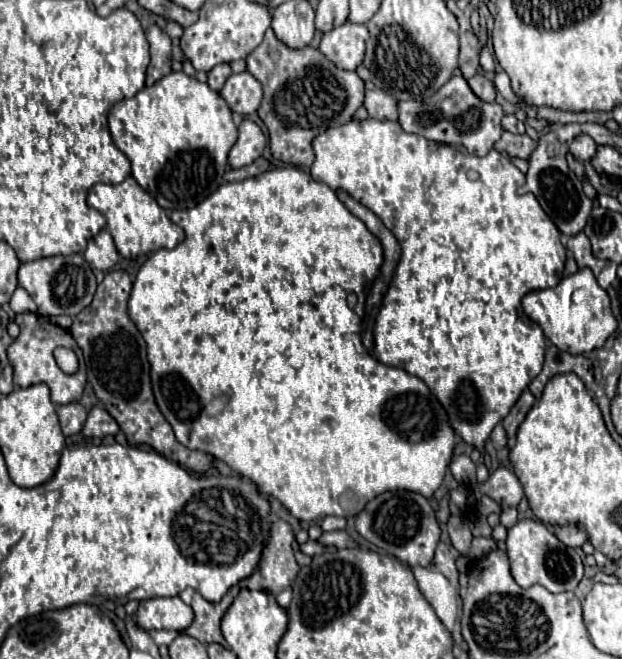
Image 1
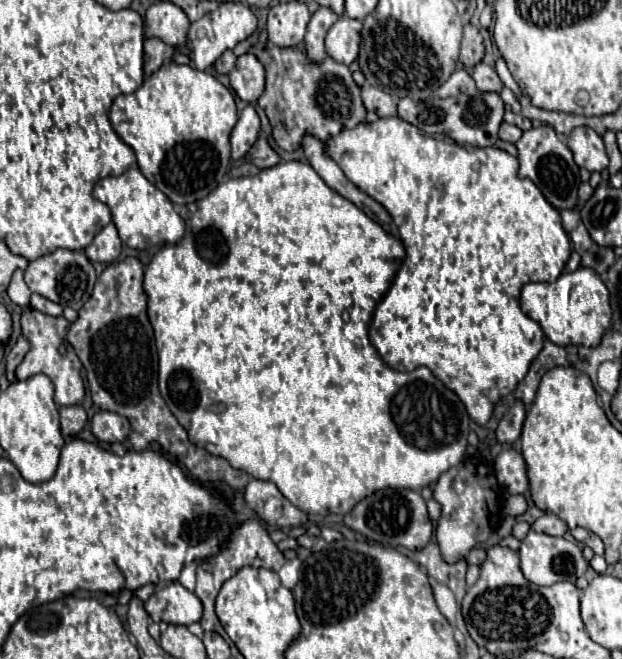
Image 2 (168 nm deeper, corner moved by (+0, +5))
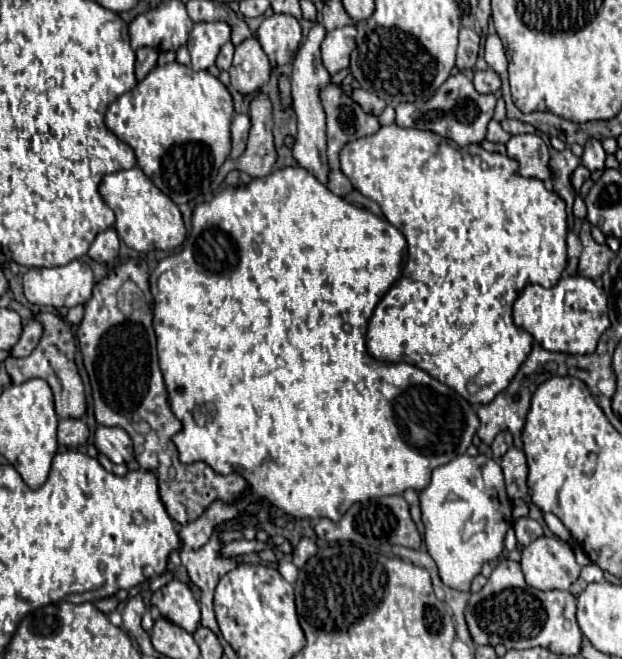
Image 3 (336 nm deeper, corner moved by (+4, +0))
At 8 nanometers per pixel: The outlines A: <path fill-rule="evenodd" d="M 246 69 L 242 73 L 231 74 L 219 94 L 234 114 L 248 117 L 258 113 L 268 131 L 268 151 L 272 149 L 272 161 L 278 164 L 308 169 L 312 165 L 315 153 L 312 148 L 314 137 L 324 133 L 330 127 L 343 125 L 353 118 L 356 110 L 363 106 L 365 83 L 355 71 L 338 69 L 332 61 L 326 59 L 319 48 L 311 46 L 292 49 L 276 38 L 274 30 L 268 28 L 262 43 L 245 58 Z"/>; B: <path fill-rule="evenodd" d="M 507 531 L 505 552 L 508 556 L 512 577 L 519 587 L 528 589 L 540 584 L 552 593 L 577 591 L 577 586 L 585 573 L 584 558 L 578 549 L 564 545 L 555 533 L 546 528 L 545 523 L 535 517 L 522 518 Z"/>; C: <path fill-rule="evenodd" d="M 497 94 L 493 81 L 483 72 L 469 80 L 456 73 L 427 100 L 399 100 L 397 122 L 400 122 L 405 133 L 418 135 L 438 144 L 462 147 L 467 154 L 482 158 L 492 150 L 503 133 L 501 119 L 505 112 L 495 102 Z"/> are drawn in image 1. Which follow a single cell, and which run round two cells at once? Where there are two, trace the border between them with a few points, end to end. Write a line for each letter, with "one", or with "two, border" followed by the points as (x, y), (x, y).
A: two, border (245, 71), (247, 70), (259, 82), (262, 90), (257, 112)
B: one
C: two, border (467, 80), (469, 88), (481, 100), (494, 102)

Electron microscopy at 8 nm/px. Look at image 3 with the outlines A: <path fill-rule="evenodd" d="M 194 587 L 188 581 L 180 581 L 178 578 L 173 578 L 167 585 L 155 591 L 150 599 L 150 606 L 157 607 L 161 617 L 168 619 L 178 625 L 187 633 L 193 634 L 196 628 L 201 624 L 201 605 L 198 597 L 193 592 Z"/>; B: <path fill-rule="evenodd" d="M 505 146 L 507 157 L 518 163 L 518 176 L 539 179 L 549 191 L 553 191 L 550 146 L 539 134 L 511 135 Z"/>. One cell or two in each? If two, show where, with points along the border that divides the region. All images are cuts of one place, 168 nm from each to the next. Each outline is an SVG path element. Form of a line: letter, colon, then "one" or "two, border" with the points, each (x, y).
A: one
B: one

